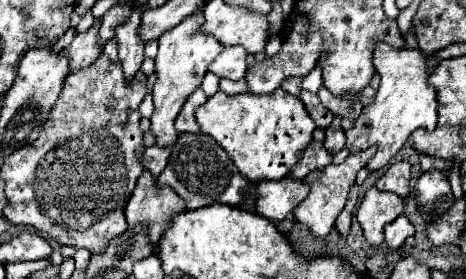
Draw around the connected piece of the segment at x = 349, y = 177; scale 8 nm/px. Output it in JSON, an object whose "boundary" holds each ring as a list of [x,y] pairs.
{"boundary":[[[368,148],[368,150],[362,150],[362,152],[352,152],[342,164],[330,164],[328,168],[318,168],[304,178],[310,184],[310,192],[308,192],[306,200],[300,202],[300,206],[296,206],[294,216],[296,216],[298,222],[310,226],[314,236],[326,236],[330,232],[330,228],[334,226],[338,214],[342,212],[342,208],[346,204],[348,190],[354,184],[358,170],[368,164],[368,160],[372,158],[372,152],[376,152],[376,148]]]}

